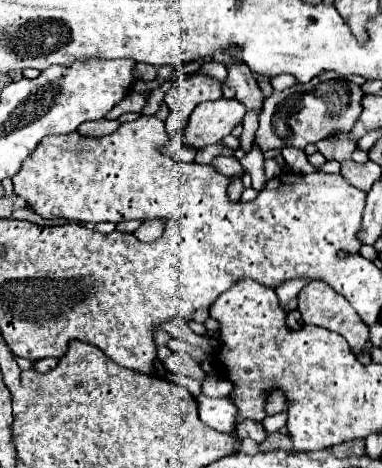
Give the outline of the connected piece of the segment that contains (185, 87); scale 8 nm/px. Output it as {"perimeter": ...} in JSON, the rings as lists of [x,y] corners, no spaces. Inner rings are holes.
{"perimeter":[[[195,73],[175,85],[167,95],[165,103],[169,107],[169,117],[167,117],[167,133],[173,137],[177,133],[183,133],[187,127],[187,119],[191,111],[201,103],[201,101],[213,101],[219,99],[221,93],[221,81],[217,81],[211,75],[205,73]]]}

